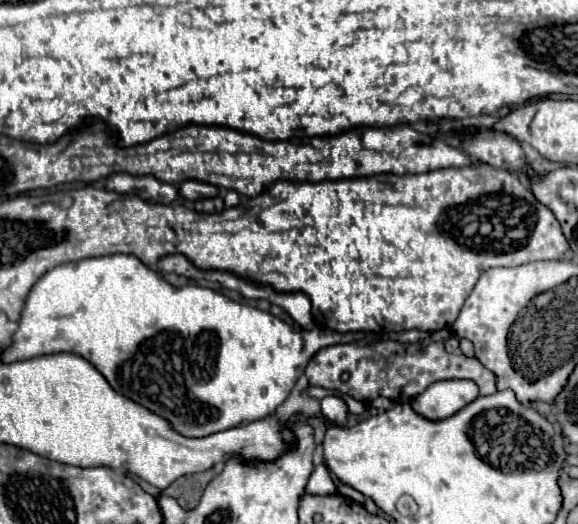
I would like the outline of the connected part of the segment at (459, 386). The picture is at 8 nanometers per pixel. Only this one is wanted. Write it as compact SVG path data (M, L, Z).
M439 380L415 396L411 406L429 420L443 420L465 408L477 396L479 388L473 384L473 380Z

